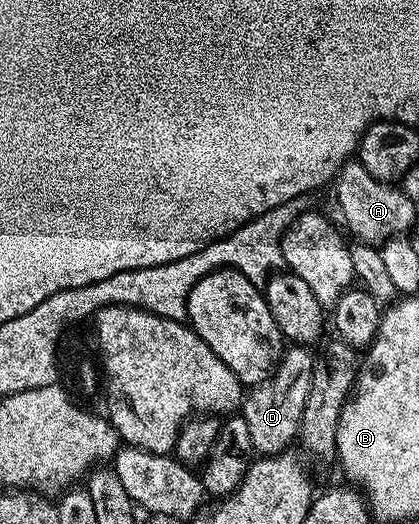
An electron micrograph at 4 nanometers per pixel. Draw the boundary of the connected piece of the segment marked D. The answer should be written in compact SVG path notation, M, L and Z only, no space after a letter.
M290 345L287 351L281 352L277 366L271 372L270 376L260 384L251 386L245 392L240 414L244 421L248 421L248 433L252 433L252 445L254 451L261 456L280 455L287 450L298 438L298 426L304 413L304 401L308 401L308 385L312 369L314 368L315 356L309 355L307 348L302 345Z

